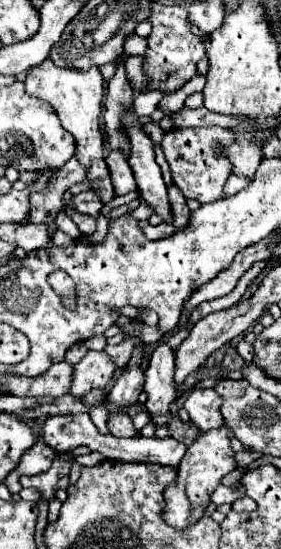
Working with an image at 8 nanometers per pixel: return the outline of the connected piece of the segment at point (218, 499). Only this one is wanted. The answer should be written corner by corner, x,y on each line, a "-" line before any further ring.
219,484
216,490
214,490
214,494
212,494
212,502
214,502
216,506
220,506
220,504
224,504
224,502
234,502
236,498
242,498
242,496
244,496
242,490
240,490
240,492
234,492
230,487

